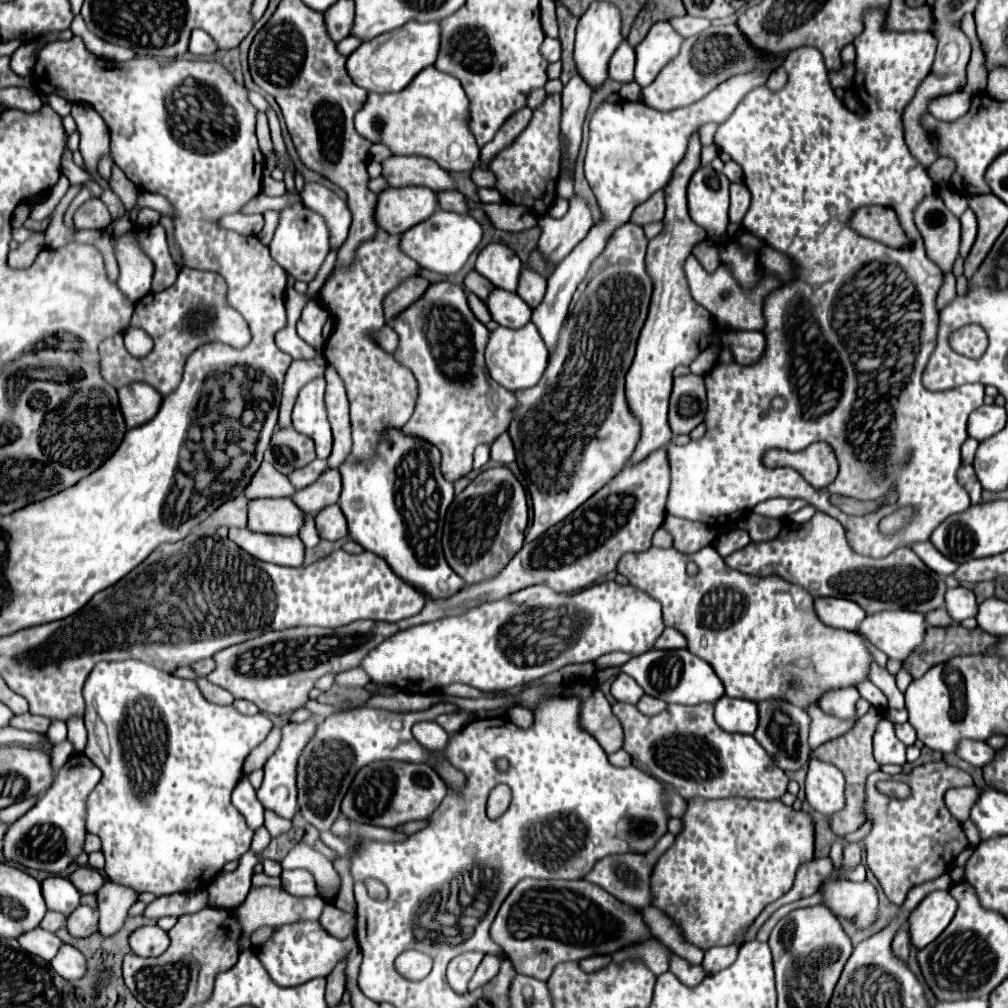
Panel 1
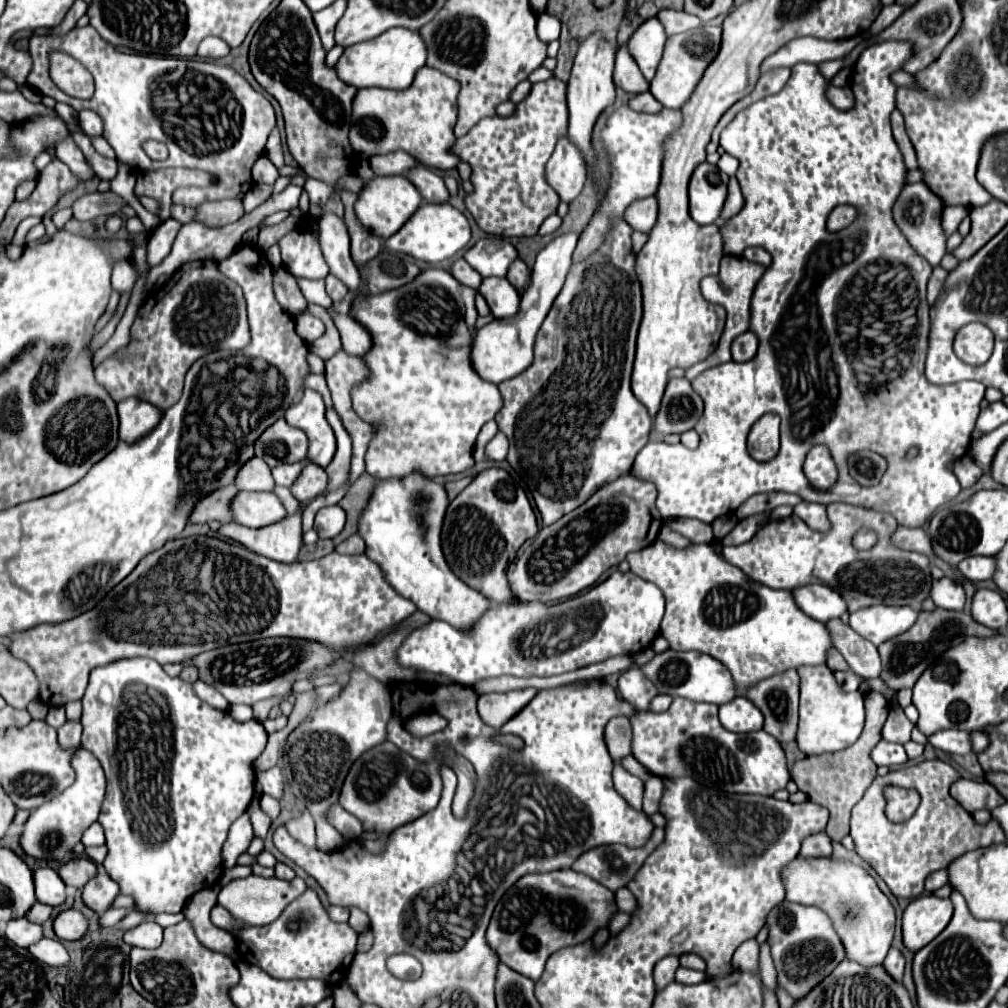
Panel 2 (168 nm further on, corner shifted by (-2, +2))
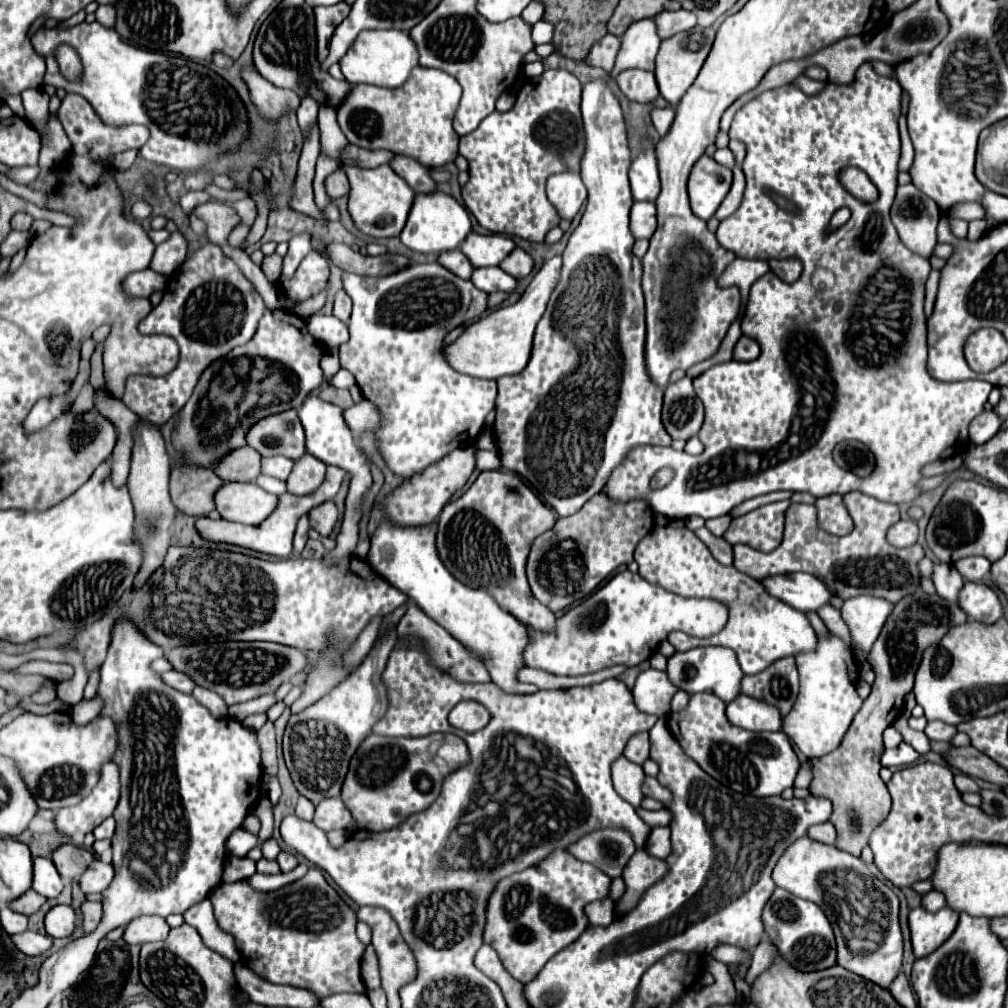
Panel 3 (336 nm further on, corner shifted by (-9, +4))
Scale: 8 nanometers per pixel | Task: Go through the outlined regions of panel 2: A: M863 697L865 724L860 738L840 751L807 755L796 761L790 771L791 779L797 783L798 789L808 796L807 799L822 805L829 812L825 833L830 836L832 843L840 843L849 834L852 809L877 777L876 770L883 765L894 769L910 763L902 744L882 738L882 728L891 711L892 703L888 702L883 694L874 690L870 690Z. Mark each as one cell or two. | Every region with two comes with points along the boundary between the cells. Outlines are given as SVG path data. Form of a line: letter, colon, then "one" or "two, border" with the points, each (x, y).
A: two, border (882, 738), (870, 751), (871, 758), (878, 767)

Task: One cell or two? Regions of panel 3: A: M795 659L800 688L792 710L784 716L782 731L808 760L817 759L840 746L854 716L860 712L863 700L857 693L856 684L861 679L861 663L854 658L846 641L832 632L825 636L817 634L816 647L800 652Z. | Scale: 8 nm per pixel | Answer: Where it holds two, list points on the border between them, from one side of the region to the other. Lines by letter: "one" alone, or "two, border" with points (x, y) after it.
A: one

